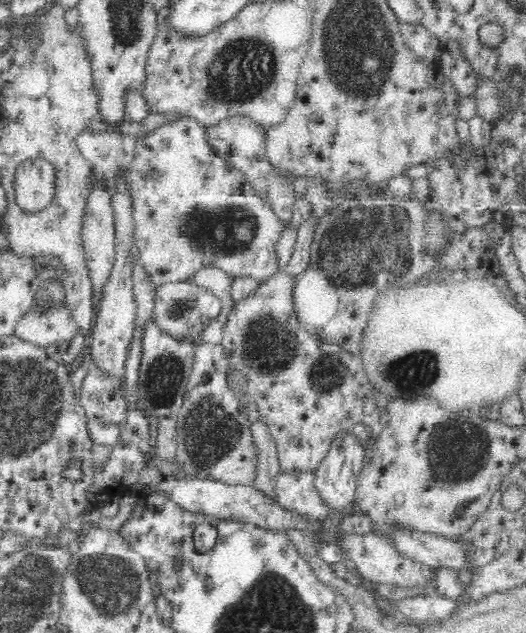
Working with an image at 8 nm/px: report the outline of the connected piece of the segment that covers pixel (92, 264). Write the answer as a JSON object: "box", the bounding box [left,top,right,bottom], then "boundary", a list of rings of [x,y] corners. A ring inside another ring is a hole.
{"box":[81,180,117,318],"boundary":[[[95,180],[93,193],[90,195],[89,201],[86,203],[86,212],[83,214],[83,223],[81,230],[83,252],[85,253],[85,261],[87,264],[88,274],[91,281],[91,310],[93,310],[93,318],[98,316],[98,309],[104,288],[110,282],[110,275],[114,268],[117,255],[117,245],[115,244],[116,217],[113,206],[111,205],[111,196],[108,190],[100,189]]]}

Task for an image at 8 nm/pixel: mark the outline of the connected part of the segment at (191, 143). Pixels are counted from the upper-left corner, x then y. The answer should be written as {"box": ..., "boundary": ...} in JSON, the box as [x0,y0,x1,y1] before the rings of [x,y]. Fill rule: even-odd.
{"box":[124,115,287,288],"boundary":[[[182,115],[152,121],[145,128],[137,131],[136,136],[132,140],[132,157],[128,161],[130,170],[124,176],[127,191],[130,193],[131,240],[143,268],[148,273],[150,281],[157,288],[164,285],[182,283],[194,270],[199,270],[202,267],[214,266],[221,268],[234,281],[245,278],[246,280],[258,280],[258,282],[268,279],[280,268],[277,264],[275,245],[279,241],[287,222],[283,221],[273,211],[272,202],[266,198],[265,192],[258,189],[253,183],[246,182],[243,172],[238,172],[238,169],[229,162],[214,155],[210,145],[206,144],[204,136],[203,125],[196,118]]]}

